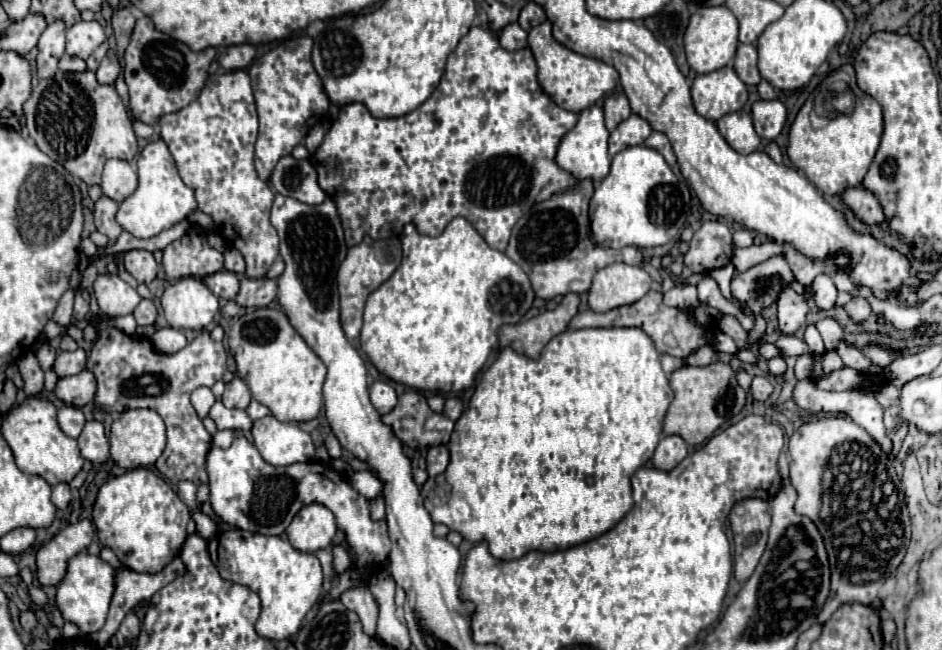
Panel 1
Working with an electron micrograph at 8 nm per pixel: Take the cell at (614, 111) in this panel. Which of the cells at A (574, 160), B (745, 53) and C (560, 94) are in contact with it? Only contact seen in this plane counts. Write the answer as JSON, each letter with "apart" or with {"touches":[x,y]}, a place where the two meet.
{"A":{"touches":[604,117]},"B":"apart","C":{"touches":[606,95]}}

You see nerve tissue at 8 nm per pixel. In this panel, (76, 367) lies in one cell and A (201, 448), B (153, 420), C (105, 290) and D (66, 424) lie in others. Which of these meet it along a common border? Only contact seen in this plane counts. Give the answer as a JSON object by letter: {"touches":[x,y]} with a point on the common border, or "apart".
{"A":{"touches":[85,361]},"B":"apart","C":"apart","D":"apart"}

